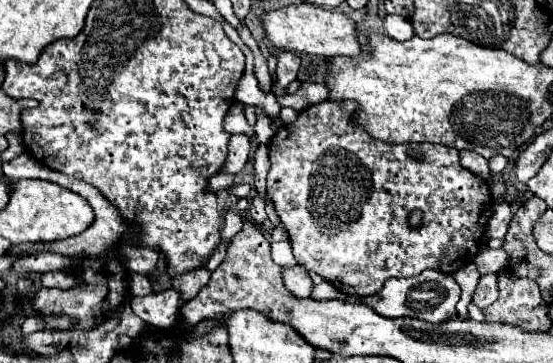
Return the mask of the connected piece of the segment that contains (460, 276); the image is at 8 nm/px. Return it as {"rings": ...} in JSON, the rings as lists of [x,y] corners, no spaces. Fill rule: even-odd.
{"rings":[[[474,262],[466,264],[453,274],[454,279],[461,288],[461,297],[456,305],[458,315],[469,319],[468,304],[472,302],[474,290],[479,282],[480,274]]]}

